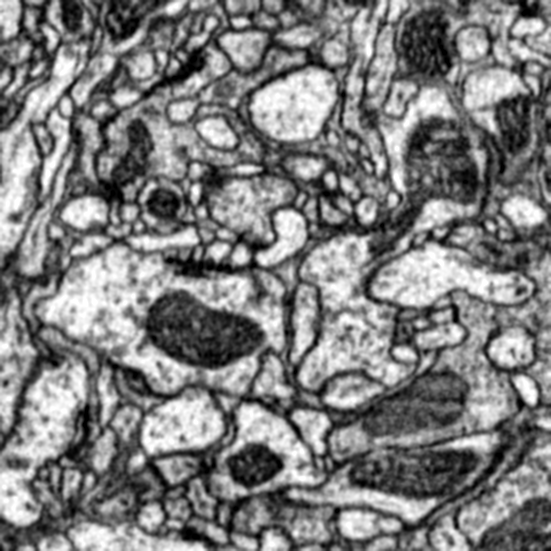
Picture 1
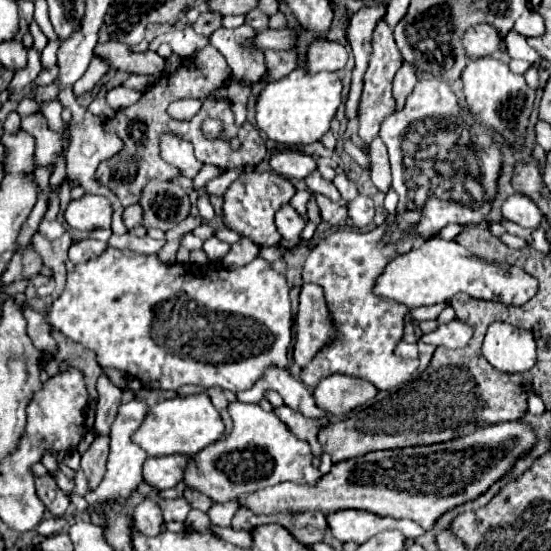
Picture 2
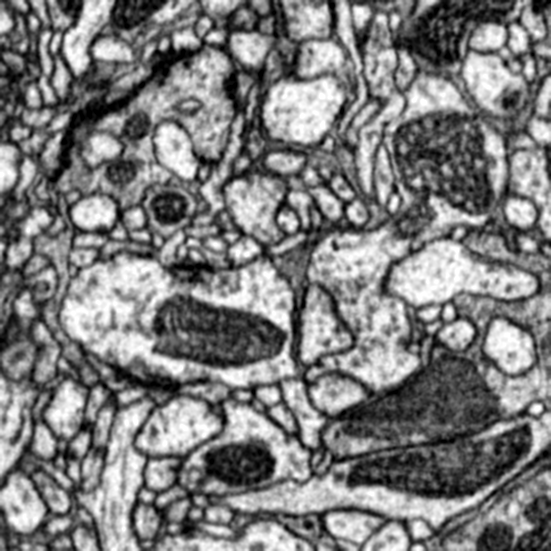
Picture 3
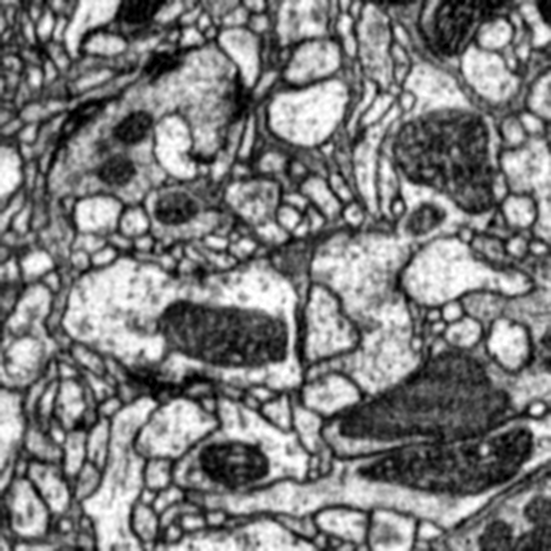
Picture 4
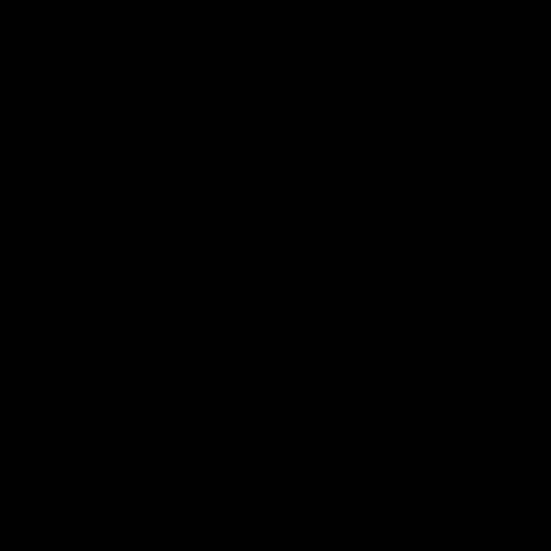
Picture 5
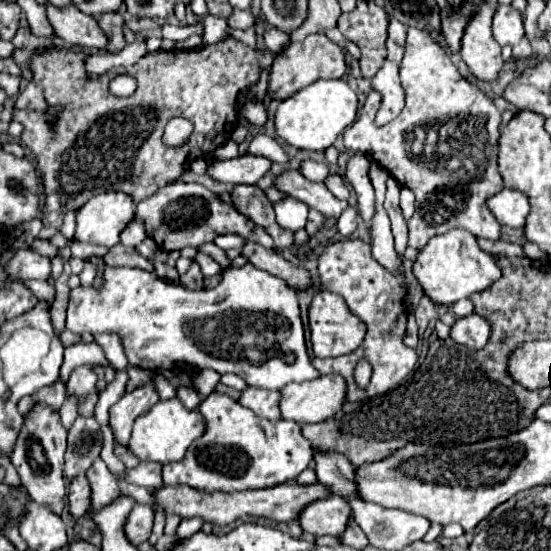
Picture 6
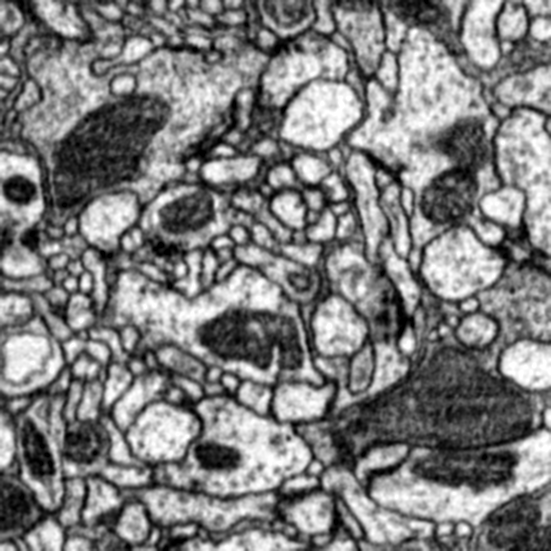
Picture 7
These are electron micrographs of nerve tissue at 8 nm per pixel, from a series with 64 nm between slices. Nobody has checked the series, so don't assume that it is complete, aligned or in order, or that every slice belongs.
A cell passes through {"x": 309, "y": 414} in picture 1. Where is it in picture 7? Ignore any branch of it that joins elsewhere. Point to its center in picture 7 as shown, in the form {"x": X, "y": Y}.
{"x": 257, "y": 398}

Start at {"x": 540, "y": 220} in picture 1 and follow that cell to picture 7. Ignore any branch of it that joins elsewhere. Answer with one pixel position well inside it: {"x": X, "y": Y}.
{"x": 505, "y": 207}

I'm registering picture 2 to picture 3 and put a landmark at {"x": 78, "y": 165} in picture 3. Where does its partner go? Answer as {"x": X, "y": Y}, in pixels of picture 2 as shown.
{"x": 78, "y": 165}

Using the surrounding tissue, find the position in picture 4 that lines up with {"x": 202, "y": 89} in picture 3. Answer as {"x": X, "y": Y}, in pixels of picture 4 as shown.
{"x": 202, "y": 89}

